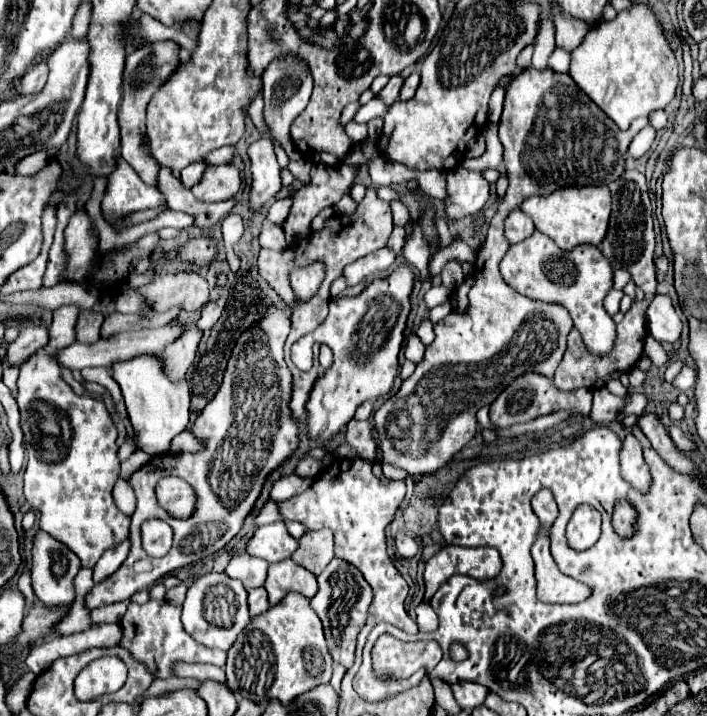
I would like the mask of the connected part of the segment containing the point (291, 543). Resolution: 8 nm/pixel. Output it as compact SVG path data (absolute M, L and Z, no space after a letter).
M282 521L258 527L254 537L248 541L248 553L268 563L284 561L292 557L296 549L298 549L298 541L286 531Z

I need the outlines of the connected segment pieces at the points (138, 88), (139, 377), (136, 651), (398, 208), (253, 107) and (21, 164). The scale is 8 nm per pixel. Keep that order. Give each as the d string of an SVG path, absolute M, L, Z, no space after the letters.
M158 41L144 45L142 49L134 51L126 59L126 69L124 69L124 85L122 85L122 105L118 111L118 123L120 123L120 153L122 157L134 167L134 171L140 175L140 179L146 185L154 185L156 175L158 175L159 164L146 155L142 149L142 135L146 131L146 105L150 103L150 97L162 85L164 77L170 77L174 69L178 67L178 45L172 41Z
M138 355L128 361L116 361L112 365L112 377L122 387L126 411L134 427L136 447L144 453L166 451L172 437L176 437L188 425L190 395L186 379L172 381L170 377L166 377L162 369L162 359L158 355Z
M130 601L126 615L120 621L122 637L118 641L118 647L126 649L136 661L140 661L156 679L160 675L172 677L174 667L178 663L208 663L216 667L224 667L226 653L220 649L208 649L200 643L196 643L182 627L180 621L180 607L164 601L148 601L146 605L138 605Z
M392 201L390 206L394 225L405 227L410 220L408 209L399 201Z
M260 91L260 93L252 99L250 107L248 108L248 114L260 134L265 134L268 131L268 126L263 119L263 108L263 93Z
M38 151L38 153L34 153L34 155L28 155L28 157L24 157L22 161L18 161L18 165L16 165L16 175L24 175L24 177L28 177L28 175L36 175L40 169L42 169L42 165L46 163L46 153L44 151Z

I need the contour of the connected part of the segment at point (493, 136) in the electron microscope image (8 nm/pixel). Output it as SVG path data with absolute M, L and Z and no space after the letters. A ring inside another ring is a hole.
M486 123L486 129L482 131L486 142L486 150L483 155L478 158L465 157L461 166L467 170L483 171L486 169L495 169L501 171L503 168L503 147L498 141L498 125L494 123Z

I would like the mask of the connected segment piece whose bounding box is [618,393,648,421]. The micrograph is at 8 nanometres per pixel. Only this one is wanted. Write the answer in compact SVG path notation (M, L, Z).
M630 393L630 401L628 401L628 405L626 405L626 411L622 411L620 415L618 415L618 421L622 421L626 415L630 415L630 413L636 413L636 415L642 415L642 413L646 413L646 405L648 405L648 401L646 401L646 397L642 395L642 393Z

